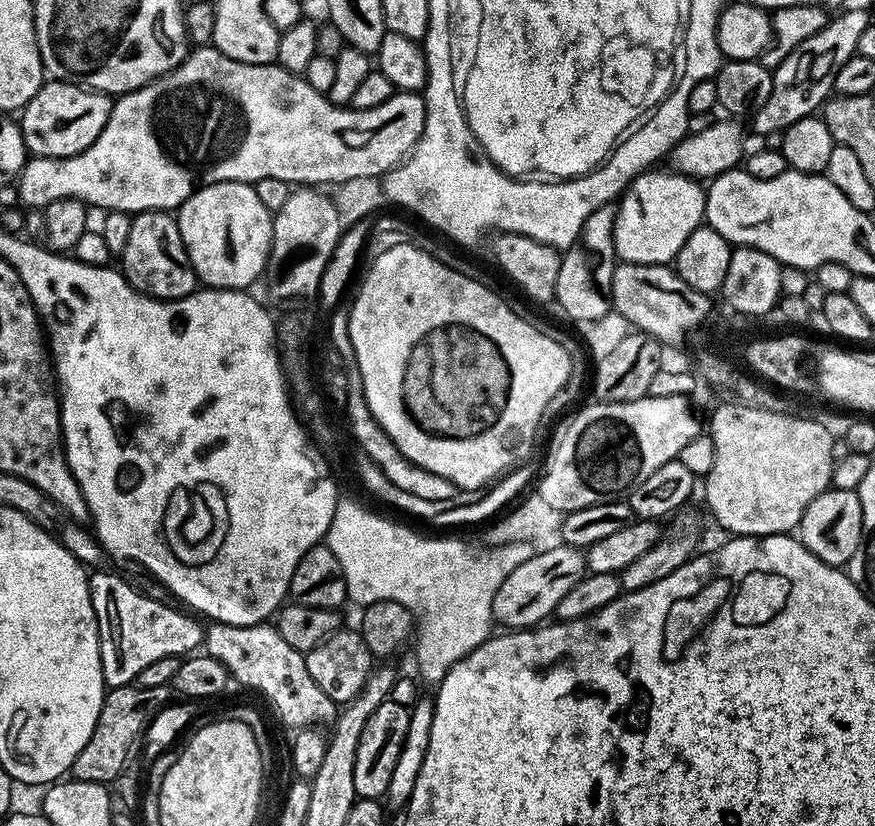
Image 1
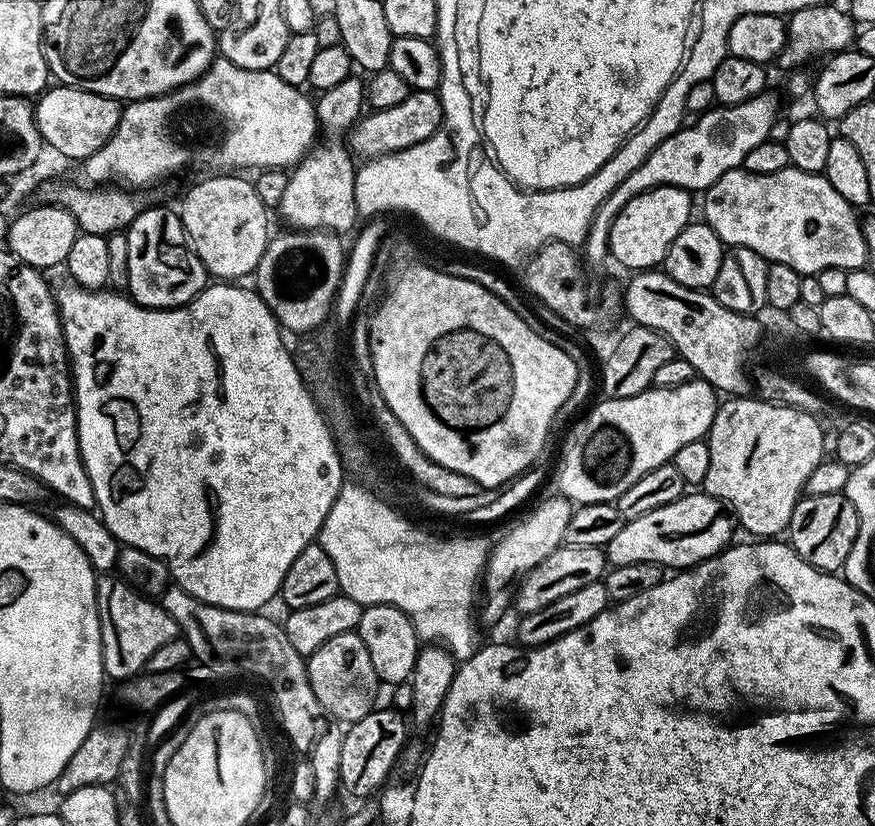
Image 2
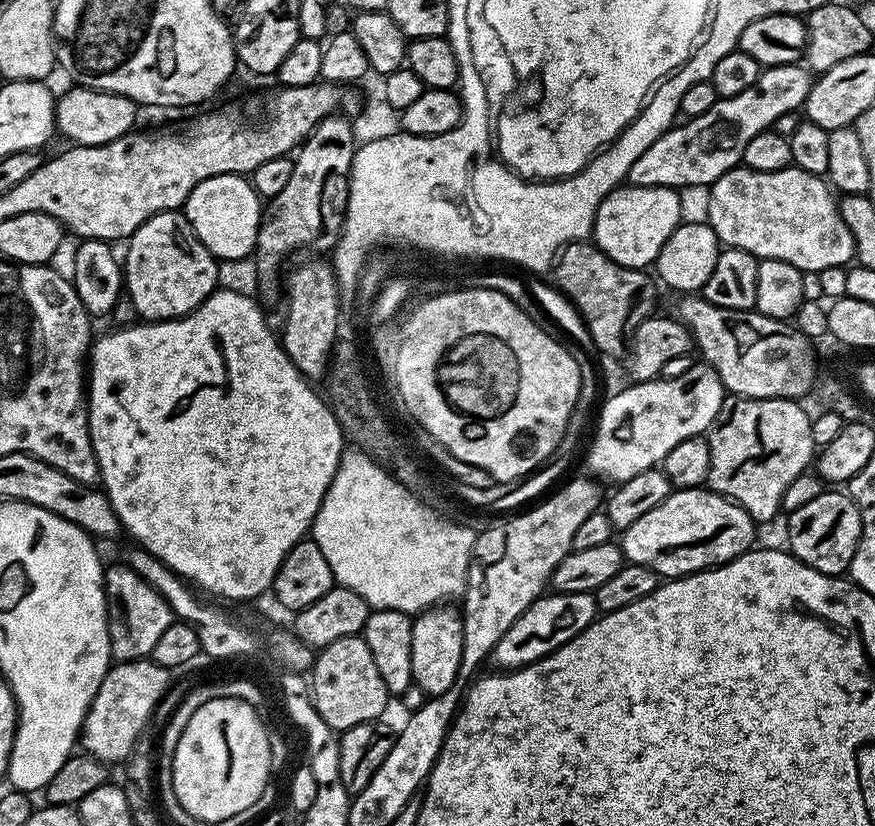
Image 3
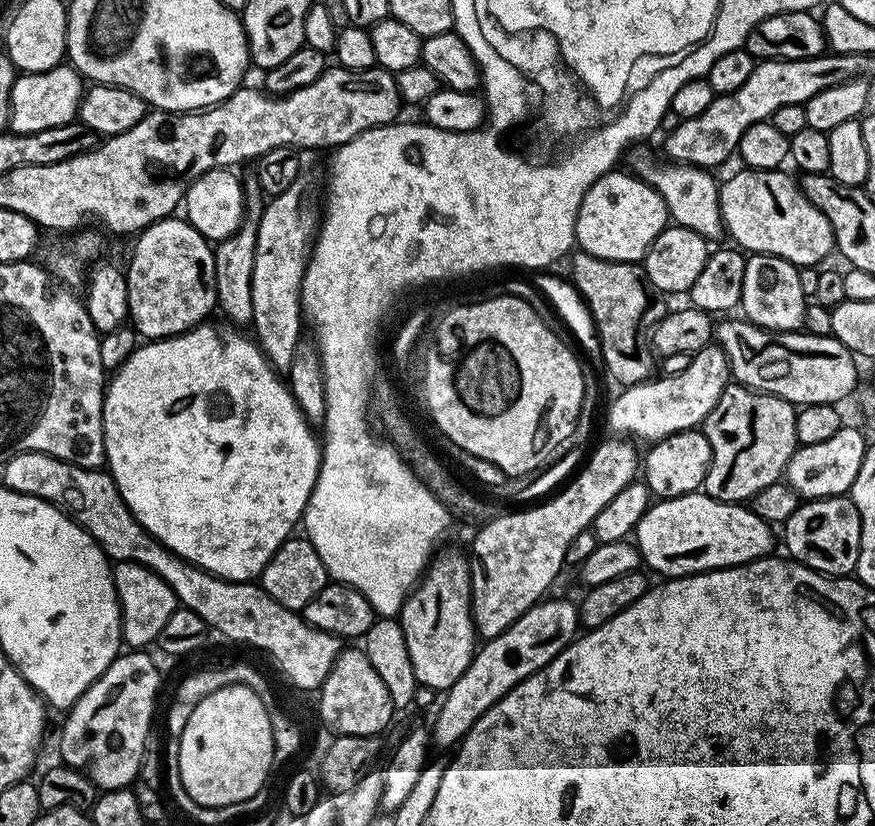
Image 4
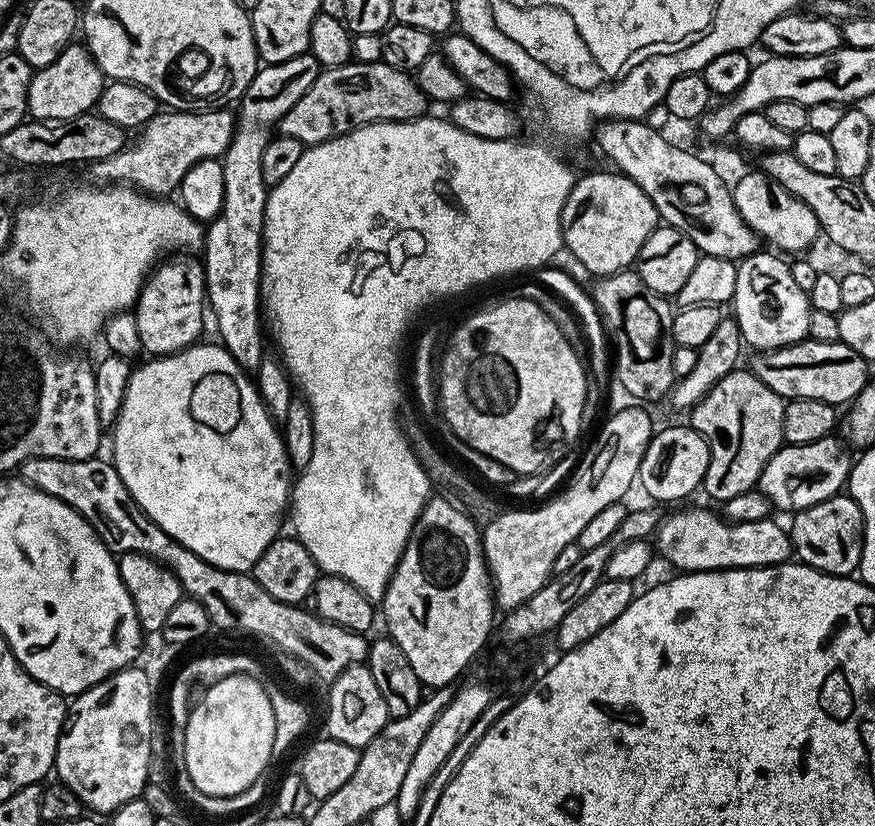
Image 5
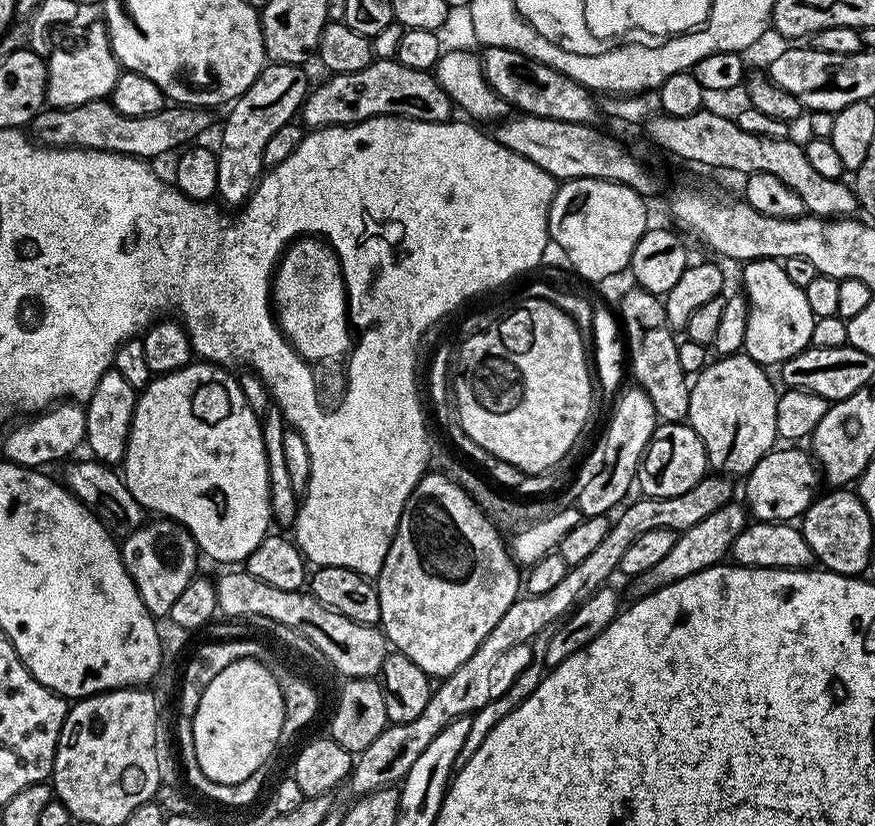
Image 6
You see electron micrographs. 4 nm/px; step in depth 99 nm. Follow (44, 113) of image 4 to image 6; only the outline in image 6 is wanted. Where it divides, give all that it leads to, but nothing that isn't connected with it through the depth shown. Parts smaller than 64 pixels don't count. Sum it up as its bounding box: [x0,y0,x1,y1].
[43,22,122,107]

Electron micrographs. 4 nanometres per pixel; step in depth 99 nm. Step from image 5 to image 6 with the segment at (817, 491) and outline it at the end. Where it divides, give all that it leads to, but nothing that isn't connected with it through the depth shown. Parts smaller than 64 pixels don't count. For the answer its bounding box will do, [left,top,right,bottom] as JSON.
[744,446,820,523]

